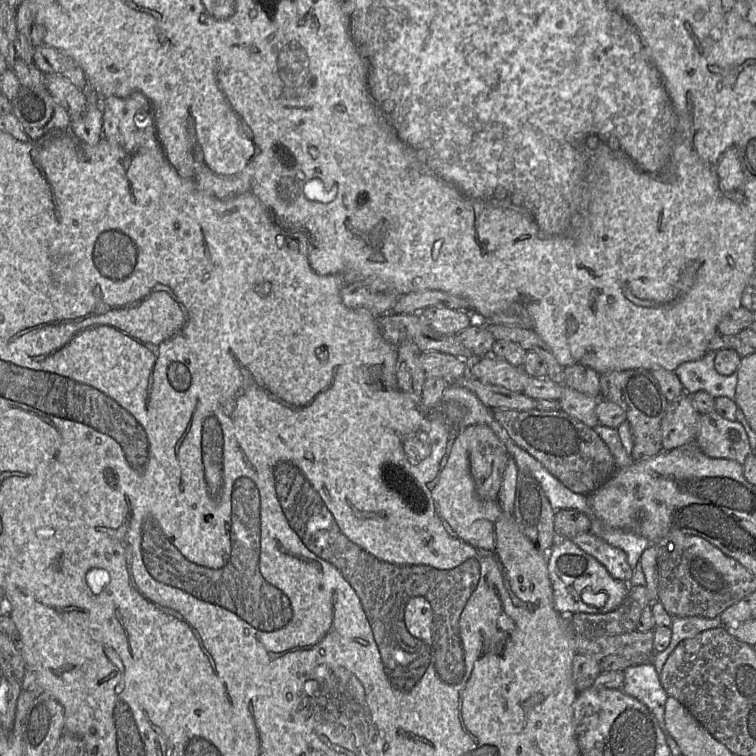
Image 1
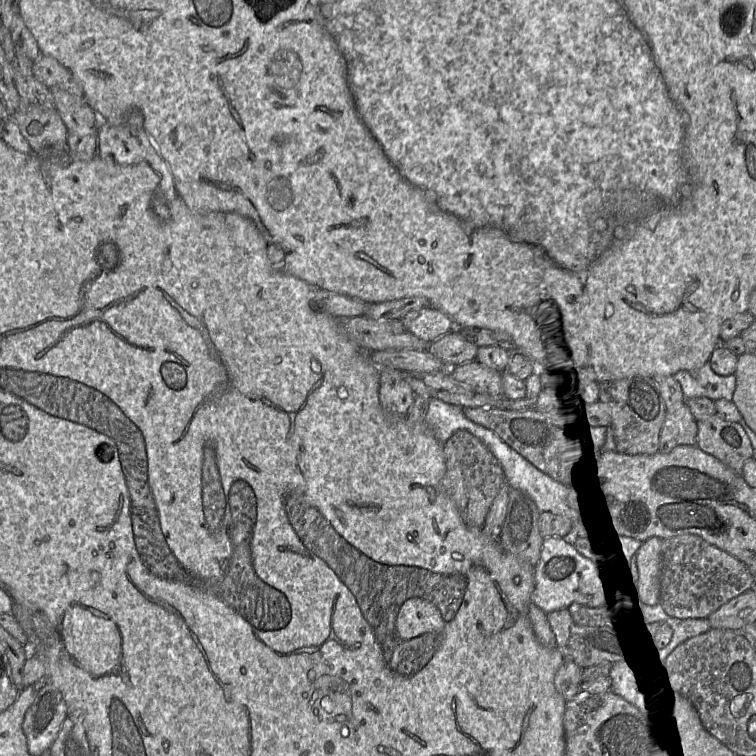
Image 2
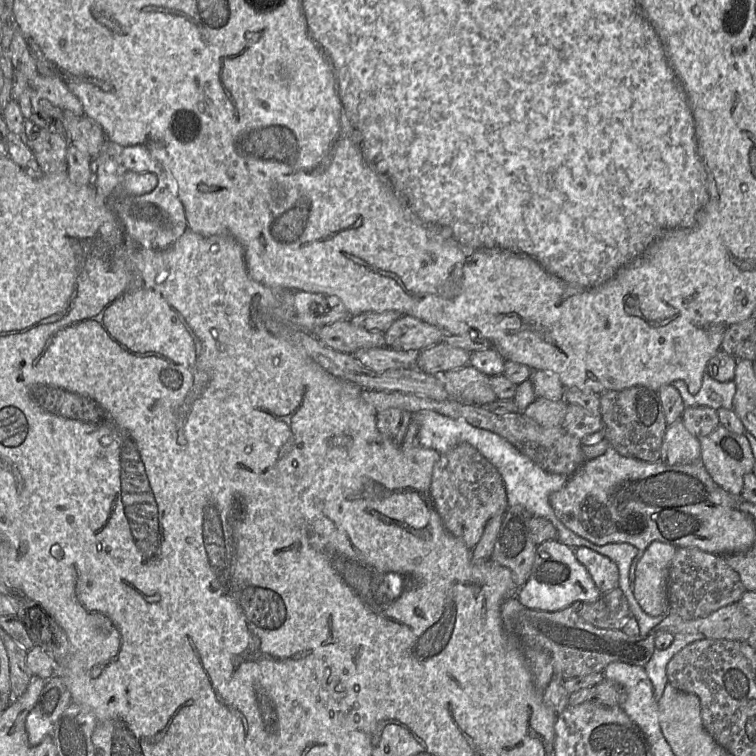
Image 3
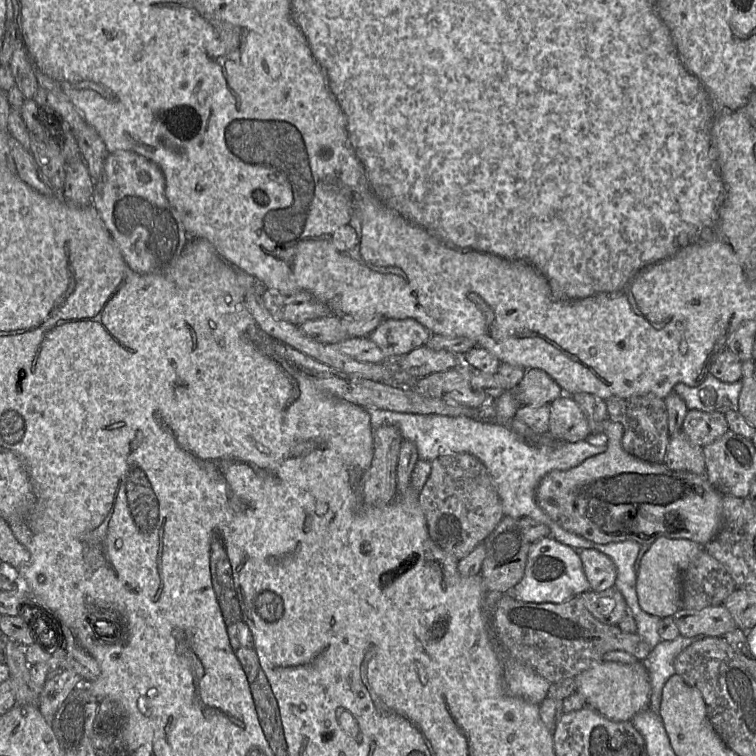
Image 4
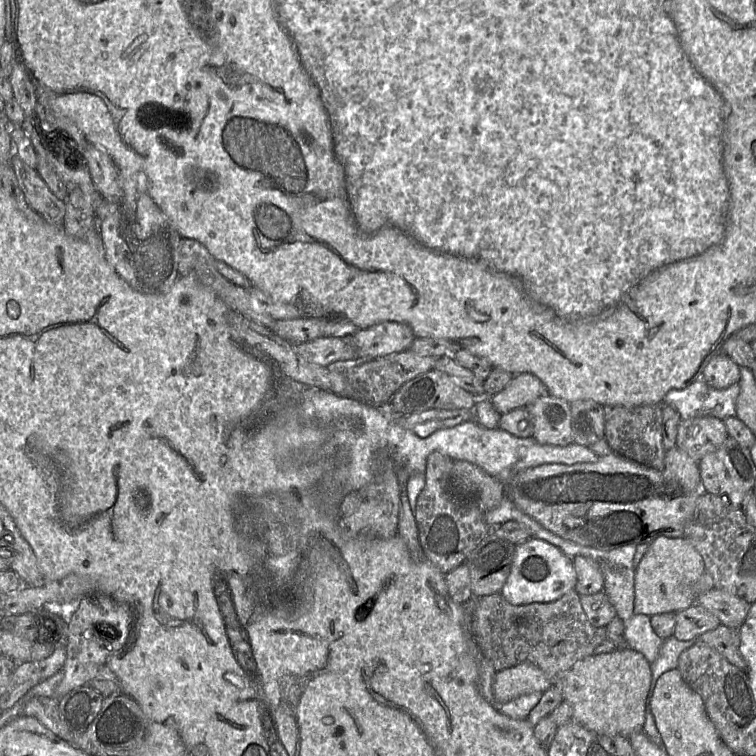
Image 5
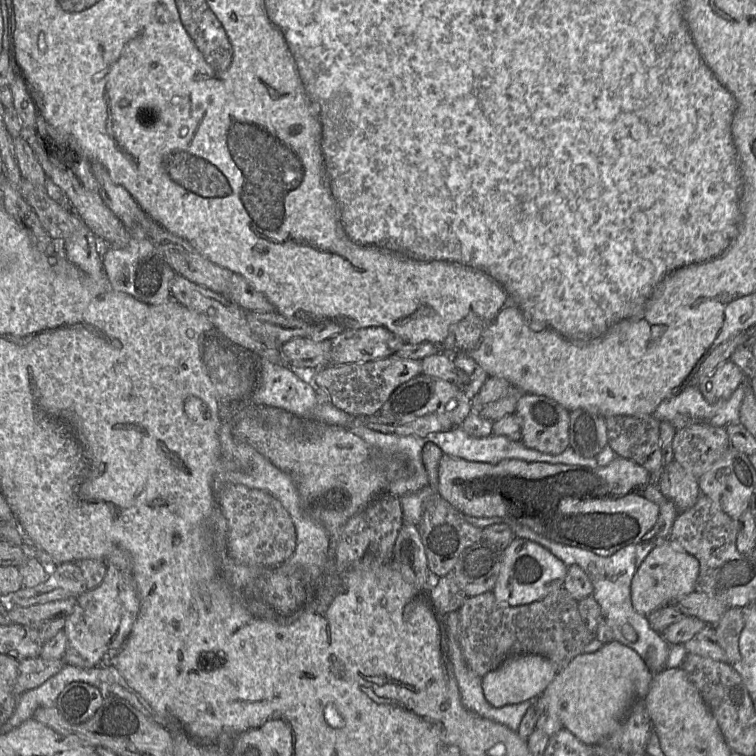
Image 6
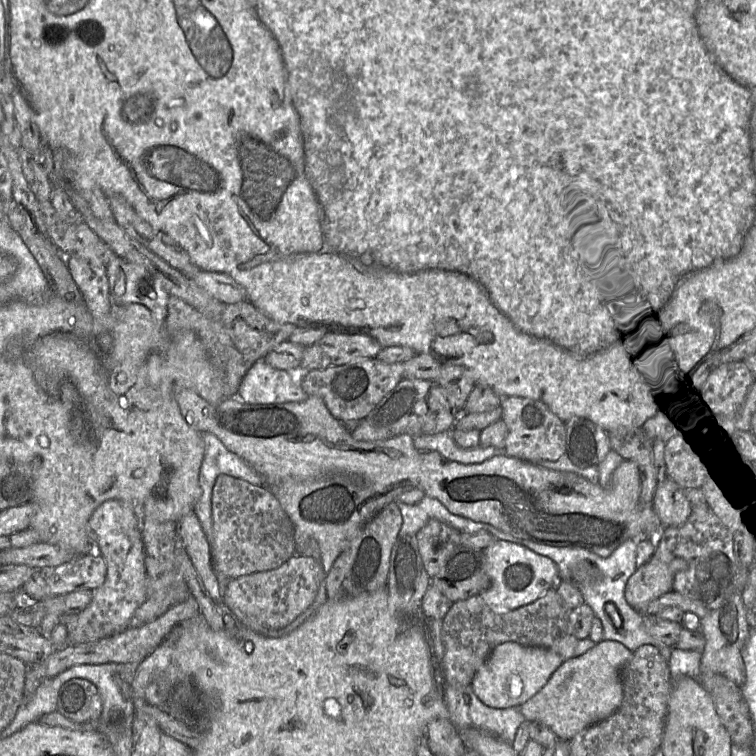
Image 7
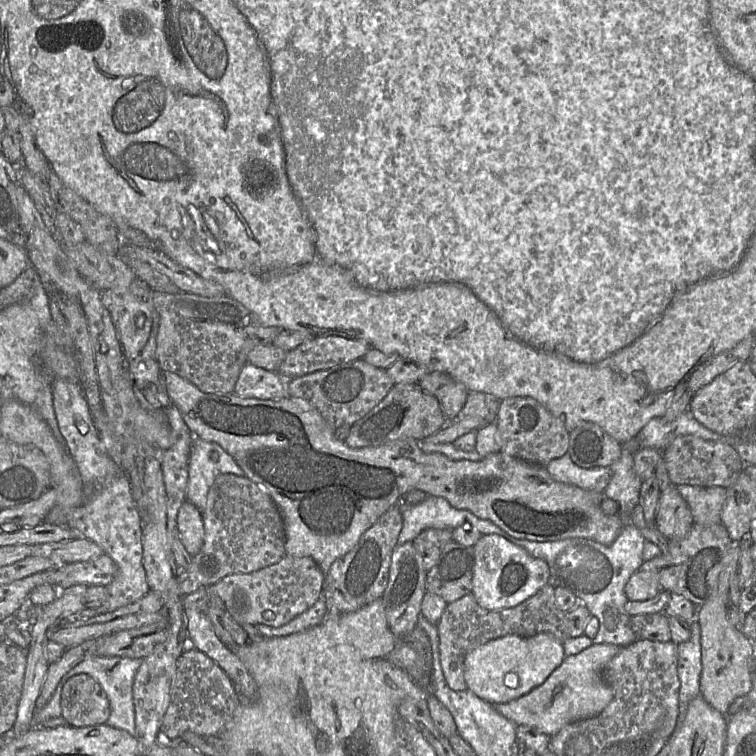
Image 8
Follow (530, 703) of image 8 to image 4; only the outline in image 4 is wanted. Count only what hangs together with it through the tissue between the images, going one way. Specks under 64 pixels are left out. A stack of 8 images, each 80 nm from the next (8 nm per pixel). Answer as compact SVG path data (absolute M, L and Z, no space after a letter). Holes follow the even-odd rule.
M602 661L579 674L575 680L576 692L584 696L586 706L597 710L609 720L631 721L638 712L649 707L651 684L643 661L630 664Z

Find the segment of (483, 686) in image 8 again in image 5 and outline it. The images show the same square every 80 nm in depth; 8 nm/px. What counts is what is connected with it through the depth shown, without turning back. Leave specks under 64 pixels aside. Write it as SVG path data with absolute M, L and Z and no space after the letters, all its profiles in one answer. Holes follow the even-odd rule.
M532 662L497 672L493 680L493 694L499 702L508 702L532 692L545 692L551 680L544 671Z

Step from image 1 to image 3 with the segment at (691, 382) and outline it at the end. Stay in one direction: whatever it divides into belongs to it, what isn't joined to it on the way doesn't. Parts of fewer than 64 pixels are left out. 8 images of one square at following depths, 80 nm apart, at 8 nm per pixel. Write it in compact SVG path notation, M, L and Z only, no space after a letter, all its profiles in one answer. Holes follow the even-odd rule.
M706 371L697 394L690 393L688 386L683 380L675 380L671 383L680 393L685 406L707 406L715 409L726 408L733 410L733 399L736 393L736 383L719 382L712 378Z

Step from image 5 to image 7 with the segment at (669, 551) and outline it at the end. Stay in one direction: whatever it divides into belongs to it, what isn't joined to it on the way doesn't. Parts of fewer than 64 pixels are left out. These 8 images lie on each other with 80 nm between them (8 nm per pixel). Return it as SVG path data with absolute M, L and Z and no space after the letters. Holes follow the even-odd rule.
M654 555L649 561L639 566L630 576L625 586L626 601L638 611L645 608L651 601L661 595L673 591L673 579L677 572L687 568L687 562L683 558L675 557L669 562L662 562Z

